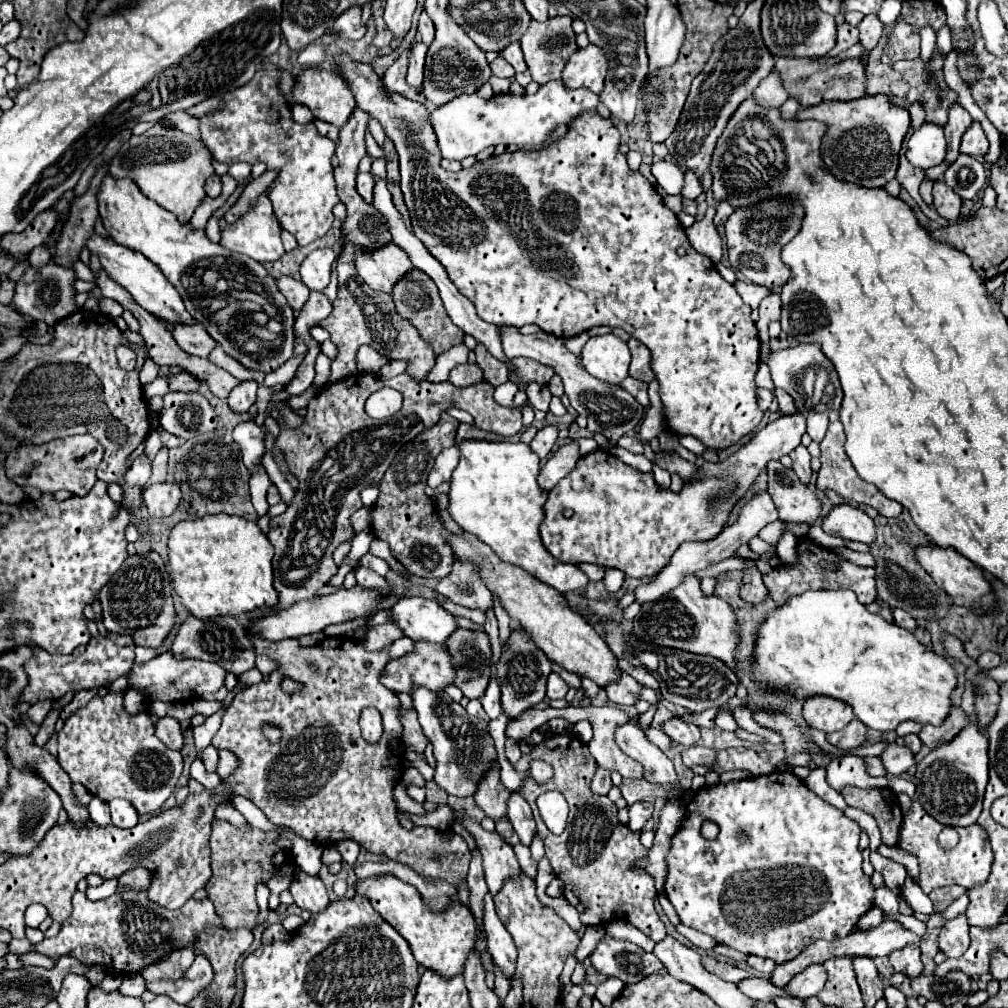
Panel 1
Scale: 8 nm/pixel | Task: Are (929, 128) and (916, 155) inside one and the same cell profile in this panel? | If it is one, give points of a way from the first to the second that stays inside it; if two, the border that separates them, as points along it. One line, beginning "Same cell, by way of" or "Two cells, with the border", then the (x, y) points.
Same cell, by way of (926, 142)

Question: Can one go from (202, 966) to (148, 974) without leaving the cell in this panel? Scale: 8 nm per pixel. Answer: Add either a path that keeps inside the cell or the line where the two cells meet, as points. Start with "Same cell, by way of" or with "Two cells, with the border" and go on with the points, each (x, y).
Two cells, with the border (145, 982), (174, 982), (178, 979), (181, 979), (183, 976), (185, 976), (186, 971), (192, 966), (192, 963), (194, 963), (196, 954)

